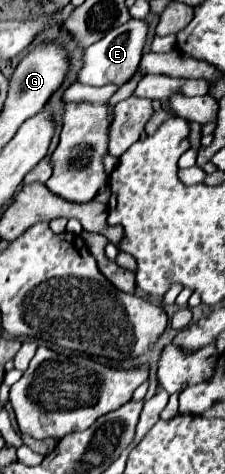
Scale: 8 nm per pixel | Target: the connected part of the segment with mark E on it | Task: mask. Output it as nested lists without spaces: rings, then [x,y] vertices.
[[[128,20],[126,24],[110,30],[100,42],[92,44],[84,54],[84,68],[80,70],[80,82],[90,86],[106,86],[106,84],[122,84],[126,82],[142,58],[142,46],[146,42],[146,22],[142,20]]]

